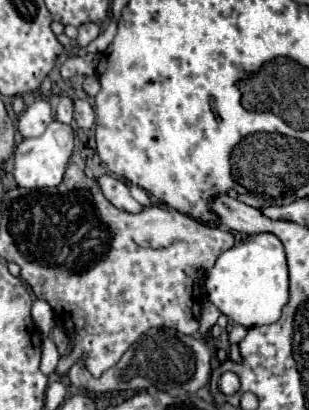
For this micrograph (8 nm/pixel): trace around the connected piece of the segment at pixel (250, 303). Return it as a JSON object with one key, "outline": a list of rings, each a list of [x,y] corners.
{"outline":[[[254,234],[236,241],[234,248],[222,252],[212,270],[206,272],[205,288],[208,300],[232,322],[246,328],[276,322],[290,298],[282,242],[274,234]]]}

